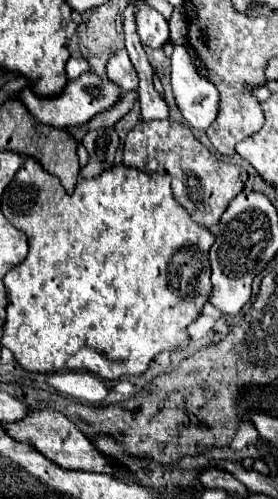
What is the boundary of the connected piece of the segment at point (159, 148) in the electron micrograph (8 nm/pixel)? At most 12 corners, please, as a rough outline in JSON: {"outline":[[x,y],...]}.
{"outline":[[168,118],[128,132],[124,164],[166,174],[206,228],[244,190],[218,160]]}

